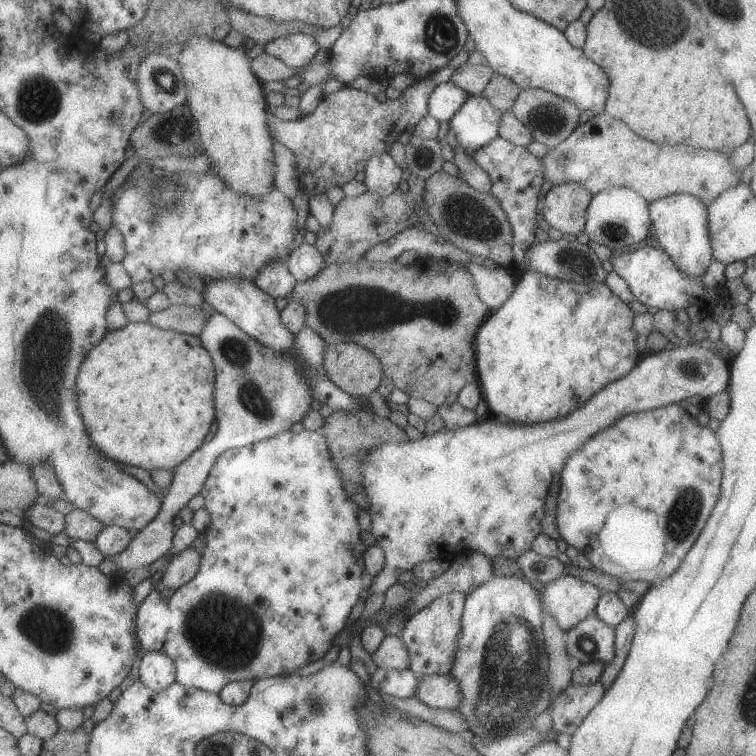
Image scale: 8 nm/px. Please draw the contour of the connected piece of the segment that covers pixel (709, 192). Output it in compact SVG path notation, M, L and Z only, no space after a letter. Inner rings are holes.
M604 111L578 124L563 142L548 148L540 160L543 179L551 182L552 187L563 182L575 183L589 190L591 195L608 188L625 187L634 190L647 203L671 194L690 194L707 206L723 190L741 184L740 171L735 170L721 152L687 146L657 146L641 140L627 124Z

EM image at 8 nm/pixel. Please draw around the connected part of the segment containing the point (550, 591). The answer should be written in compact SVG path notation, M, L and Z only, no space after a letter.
M572 575L561 576L542 586L542 610L555 618L563 630L573 628L583 618L594 614L602 591Z

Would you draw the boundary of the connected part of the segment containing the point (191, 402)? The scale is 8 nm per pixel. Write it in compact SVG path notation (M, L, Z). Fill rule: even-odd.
M129 322L123 328L107 333L105 340L87 354L86 361L83 362L78 376L79 402L86 424L90 428L91 438L95 438L95 444L99 446L99 450L103 450L109 458L113 458L113 460L117 460L117 462L121 462L123 465L133 465L148 471L155 469L175 470L205 442L205 438L207 438L207 434L209 434L209 430L213 426L213 421L217 421L218 407L215 404L215 383L217 382L217 377L213 356L203 346L200 337L159 328L155 324L151 324L151 322Z

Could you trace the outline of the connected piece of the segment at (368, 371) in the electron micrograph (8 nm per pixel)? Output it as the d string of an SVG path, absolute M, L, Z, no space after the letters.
M331 344L327 350L327 375L339 388L355 398L371 396L378 390L386 371L380 358L361 344Z

